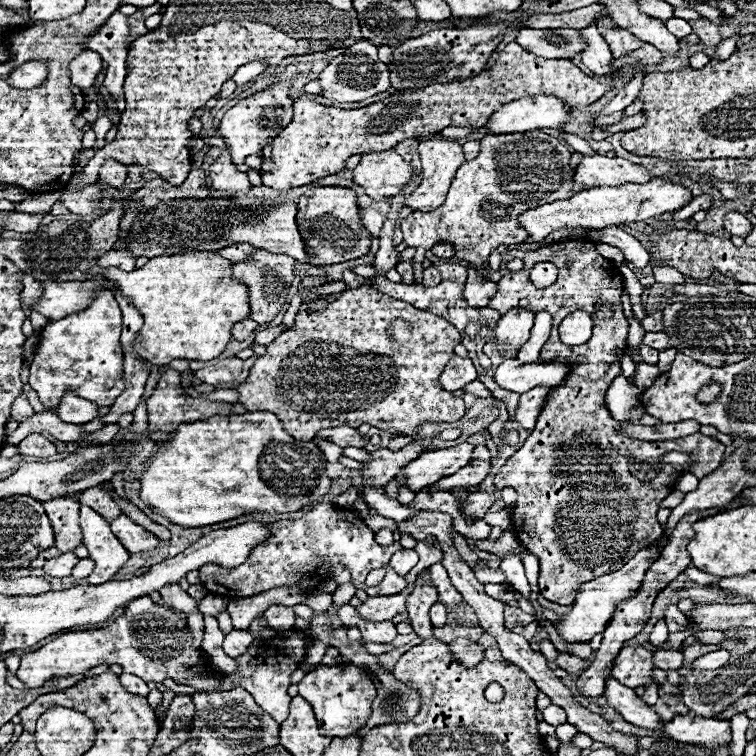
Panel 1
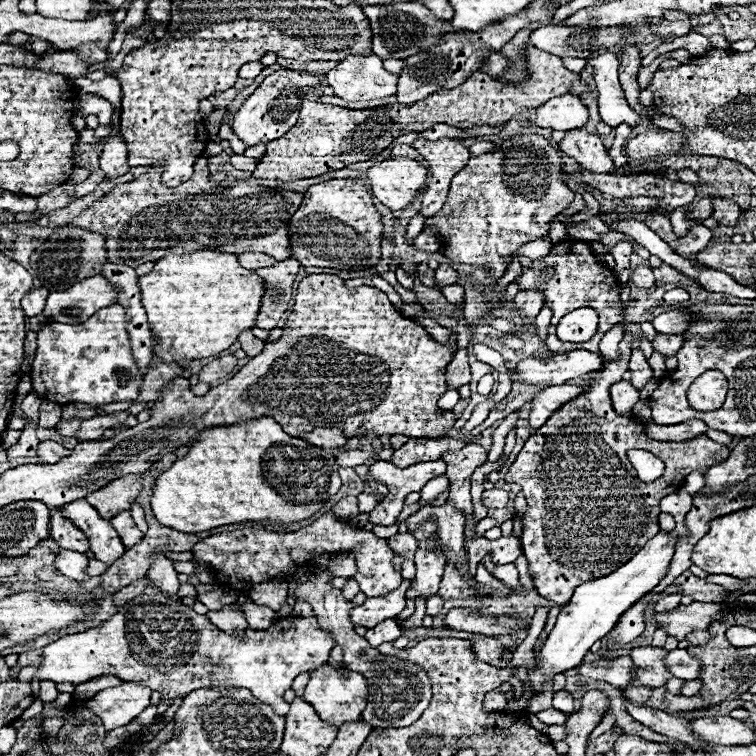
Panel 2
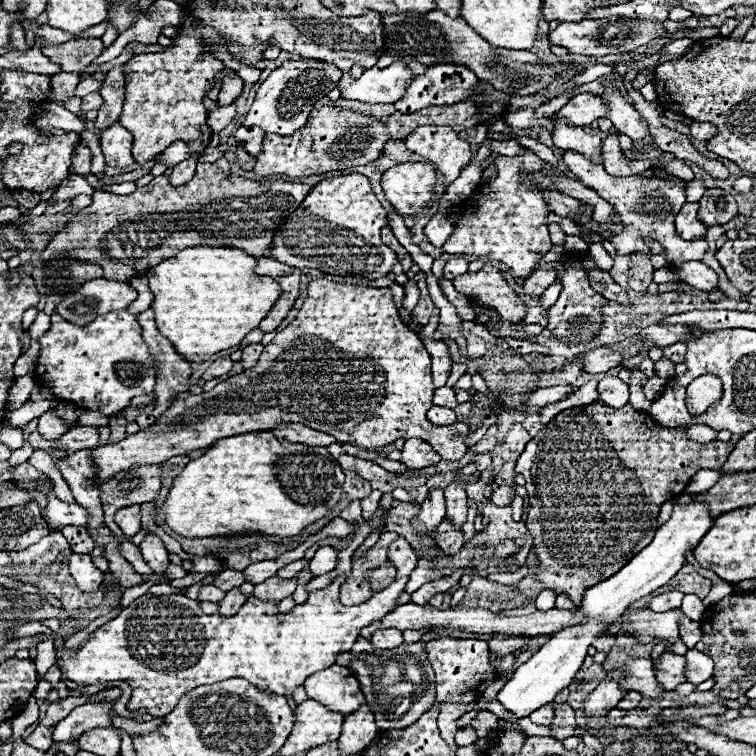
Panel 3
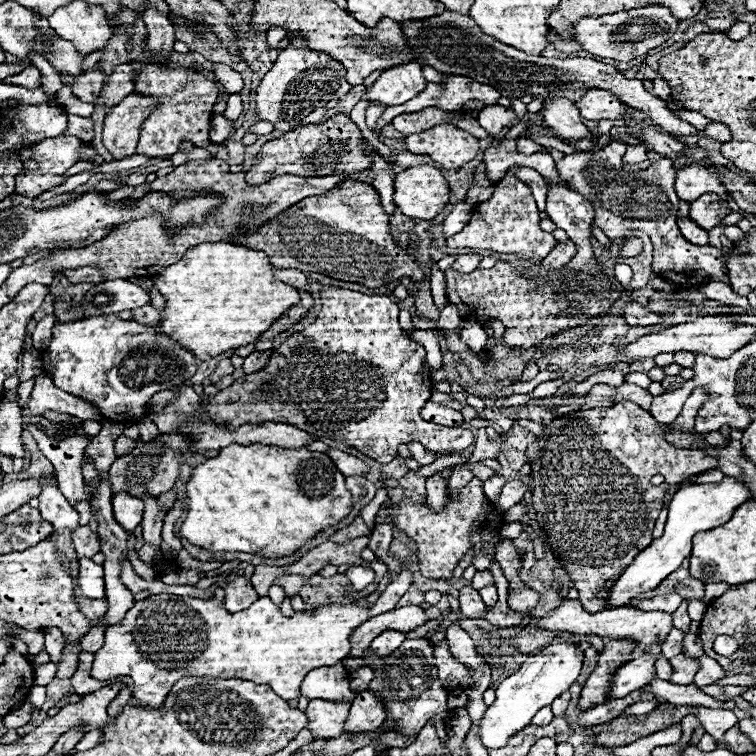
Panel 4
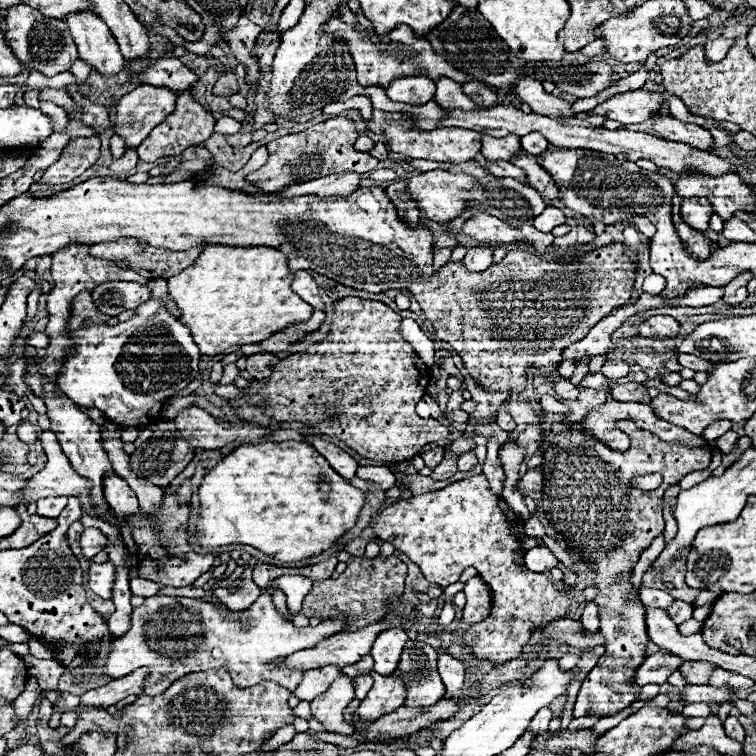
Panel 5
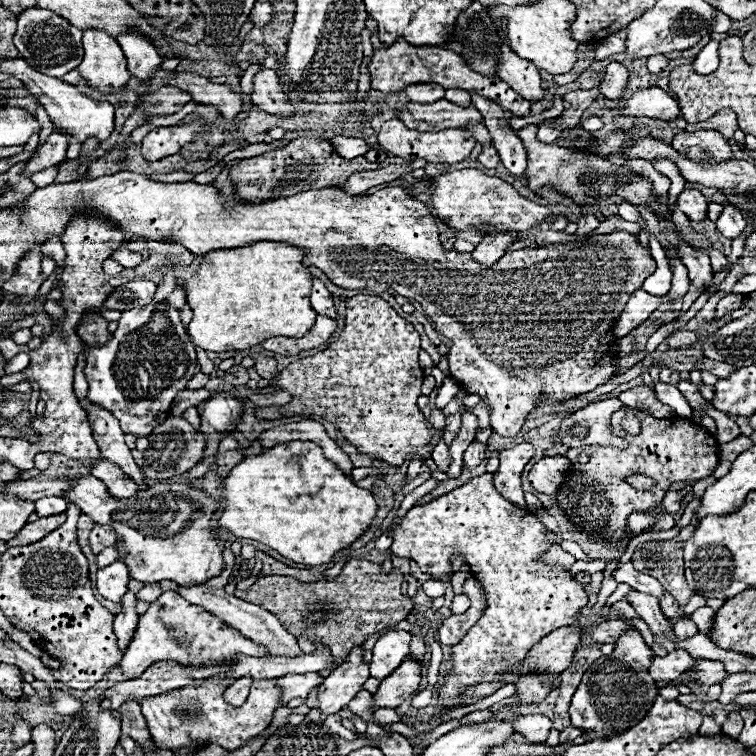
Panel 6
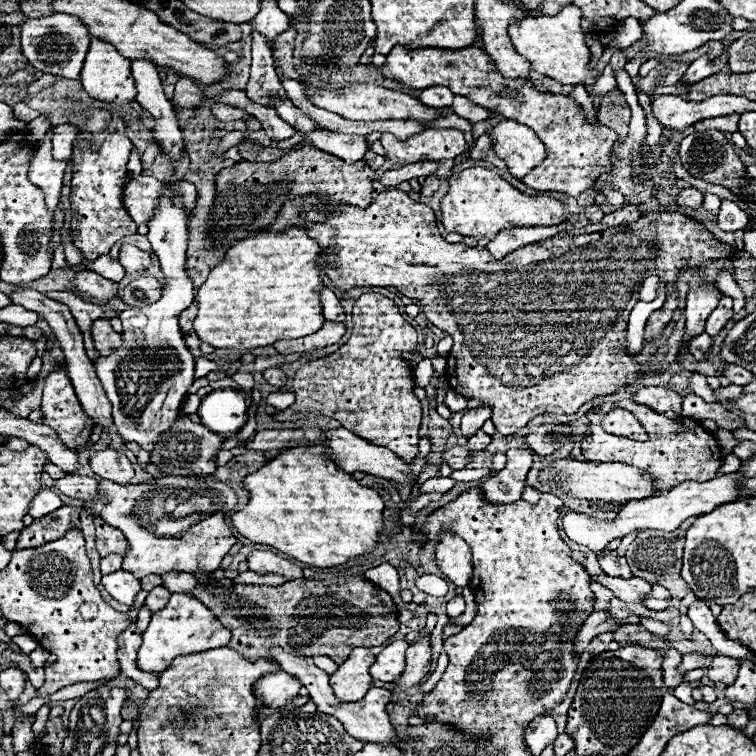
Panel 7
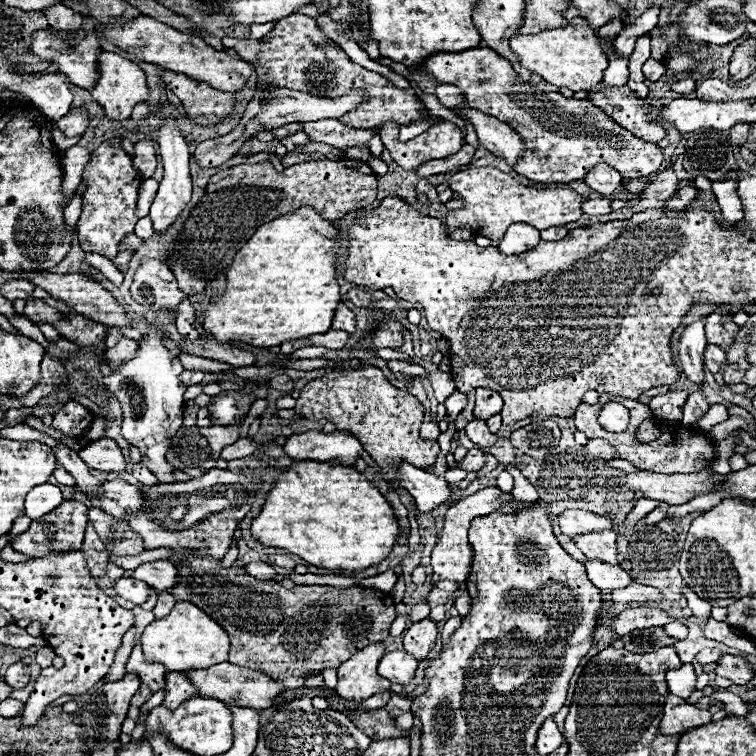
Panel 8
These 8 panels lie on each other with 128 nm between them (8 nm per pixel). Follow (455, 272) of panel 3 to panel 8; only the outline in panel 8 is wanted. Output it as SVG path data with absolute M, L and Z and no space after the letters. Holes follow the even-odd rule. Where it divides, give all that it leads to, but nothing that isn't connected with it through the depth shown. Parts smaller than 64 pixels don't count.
M518 222L506 230L504 238L498 244L498 250L502 254L522 254L524 250L536 246L536 242L540 242L540 230L524 222Z

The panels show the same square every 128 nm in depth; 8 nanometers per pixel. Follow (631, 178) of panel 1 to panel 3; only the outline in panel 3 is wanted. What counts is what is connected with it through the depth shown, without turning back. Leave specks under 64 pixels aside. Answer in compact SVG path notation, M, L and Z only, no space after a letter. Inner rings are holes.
M552 120L554 132L552 140L562 150L572 150L582 154L594 164L604 164L602 160L602 140L590 126L568 126L566 122Z

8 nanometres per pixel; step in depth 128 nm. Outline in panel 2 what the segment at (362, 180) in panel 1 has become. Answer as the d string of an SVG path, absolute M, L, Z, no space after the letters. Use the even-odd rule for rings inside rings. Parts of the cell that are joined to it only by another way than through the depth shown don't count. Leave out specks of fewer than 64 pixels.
M392 156L366 170L372 194L390 210L404 210L424 186L428 170L410 158Z

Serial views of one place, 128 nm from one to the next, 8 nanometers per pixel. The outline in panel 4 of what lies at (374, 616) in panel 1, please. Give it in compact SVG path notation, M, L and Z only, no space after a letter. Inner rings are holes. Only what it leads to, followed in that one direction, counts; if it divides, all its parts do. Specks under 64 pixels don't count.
M398 538L390 544L390 554L402 562L398 576L388 584L388 588L378 596L372 606L358 606L350 604L322 604L312 612L302 610L294 612L292 616L282 616L278 604L274 604L268 596L260 596L250 608L240 610L236 614L226 612L220 604L224 594L216 594L214 600L196 600L188 596L174 596L174 594L152 594L144 600L134 602L134 606L126 612L120 624L108 626L104 636L104 646L94 654L94 662L90 668L90 676L96 680L110 680L118 676L132 678L132 698L140 708L158 710L164 706L164 700L172 686L186 676L196 678L242 678L252 680L256 684L268 684L280 698L284 700L298 700L300 698L300 684L304 676L322 666L334 666L350 652L350 636L368 618L376 614L384 614L394 610L398 600L408 592L412 584L410 572L410 554L412 550L400 542ZM357 566L345 572L356 591L362 591L375 579L375 573L369 568Z

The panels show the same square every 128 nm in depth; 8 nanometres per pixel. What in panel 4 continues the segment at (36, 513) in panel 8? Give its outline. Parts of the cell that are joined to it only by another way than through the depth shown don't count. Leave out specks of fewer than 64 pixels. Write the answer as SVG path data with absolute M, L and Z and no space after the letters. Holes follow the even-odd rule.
M44 476L40 478L40 514L44 520L48 520L54 530L60 530L60 528L70 528L70 530L76 530L78 528L78 520L80 520L80 514L68 504L68 500L62 496L62 492L58 490L58 486L54 484L52 478Z

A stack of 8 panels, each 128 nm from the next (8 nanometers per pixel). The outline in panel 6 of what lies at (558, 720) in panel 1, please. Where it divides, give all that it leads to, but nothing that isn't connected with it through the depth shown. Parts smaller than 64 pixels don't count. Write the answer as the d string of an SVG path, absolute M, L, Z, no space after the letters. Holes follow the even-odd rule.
M528 714L516 718L516 732L526 736L530 742L538 742L538 744L546 742L550 728L552 728L552 720L548 720L542 714Z

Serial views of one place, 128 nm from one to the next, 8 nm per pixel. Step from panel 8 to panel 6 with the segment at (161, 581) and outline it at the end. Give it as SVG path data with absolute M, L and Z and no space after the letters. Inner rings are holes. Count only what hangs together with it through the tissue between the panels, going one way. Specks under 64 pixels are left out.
M198 584L198 586L180 586L180 596L186 598L188 602L196 604L196 606L202 606L206 608L210 614L218 616L224 624L236 628L240 634L252 638L254 642L260 642L264 646L268 646L268 650L272 650L272 656L276 654L284 654L284 656L292 656L292 654L300 654L300 648L298 648L298 642L296 638L282 628L282 624L278 622L278 618L274 614L270 614L268 610L252 604L252 602L246 602L242 598L236 598L236 596L228 596L222 588L206 588L204 584Z

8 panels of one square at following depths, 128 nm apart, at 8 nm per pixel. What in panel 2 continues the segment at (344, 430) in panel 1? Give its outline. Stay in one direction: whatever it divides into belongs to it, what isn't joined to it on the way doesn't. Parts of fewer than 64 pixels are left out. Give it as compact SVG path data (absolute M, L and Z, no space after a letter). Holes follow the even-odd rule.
M316 428L310 434L302 434L302 438L320 448L340 448L348 442L340 428Z

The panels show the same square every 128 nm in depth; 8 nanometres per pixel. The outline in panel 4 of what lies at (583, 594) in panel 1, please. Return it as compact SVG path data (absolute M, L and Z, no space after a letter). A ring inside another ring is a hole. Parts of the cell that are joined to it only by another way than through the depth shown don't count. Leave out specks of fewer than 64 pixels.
M726 476L718 484L690 484L690 486L682 486L674 494L674 498L672 498L672 502L668 506L668 520L666 520L666 526L664 526L664 534L660 538L656 538L650 546L646 546L634 558L634 562L624 570L624 574L612 584L612 588L608 590L608 596L606 596L608 606L612 606L612 608L626 606L638 594L658 588L658 584L668 574L678 570L682 560L690 556L690 552L692 552L692 538L698 532L706 532L706 530L712 530L716 526L722 526L724 522L728 522L728 518L734 514L734 510L740 504L748 502L750 498L752 498L752 494L750 494L748 488L744 488L742 482L738 482L734 478L726 478ZM558 642L540 650L536 656L528 656L528 660L520 666L518 672L508 676L496 688L496 702L486 710L480 720L480 738L486 748L502 748L514 732L524 730L534 714L542 706L550 706L556 696L566 692L572 682L576 682L582 668L584 654L578 644Z

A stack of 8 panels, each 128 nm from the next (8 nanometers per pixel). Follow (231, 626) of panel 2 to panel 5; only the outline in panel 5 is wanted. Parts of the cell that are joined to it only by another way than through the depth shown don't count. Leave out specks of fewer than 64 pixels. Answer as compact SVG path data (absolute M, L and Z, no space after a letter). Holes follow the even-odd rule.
M248 578L244 580L244 584L240 588L214 588L214 596L234 612L250 608L260 594L262 594L262 590Z

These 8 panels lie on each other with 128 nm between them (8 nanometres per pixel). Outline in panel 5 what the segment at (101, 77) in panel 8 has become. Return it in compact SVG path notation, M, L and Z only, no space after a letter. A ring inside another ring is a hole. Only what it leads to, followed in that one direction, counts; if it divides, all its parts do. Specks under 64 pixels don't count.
M74 12L74 14L68 14L62 22L68 26L70 36L74 38L74 42L78 46L80 60L92 64L94 70L98 70L102 74L116 74L122 70L126 60L122 58L122 54L118 50L118 42L112 38L110 28L94 12Z

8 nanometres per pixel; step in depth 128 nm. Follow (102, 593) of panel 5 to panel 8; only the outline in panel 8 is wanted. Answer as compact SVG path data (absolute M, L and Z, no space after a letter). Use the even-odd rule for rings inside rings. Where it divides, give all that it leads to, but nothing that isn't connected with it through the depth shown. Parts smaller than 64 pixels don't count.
M116 578L112 580L112 586L116 590L116 594L128 602L134 604L144 604L148 598L148 586L136 578Z

